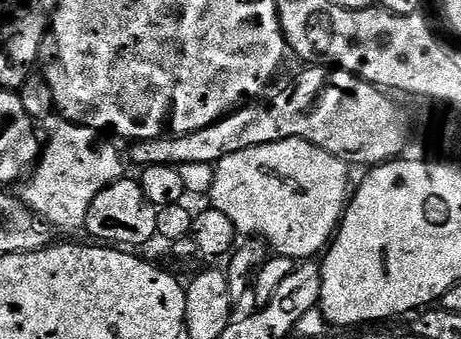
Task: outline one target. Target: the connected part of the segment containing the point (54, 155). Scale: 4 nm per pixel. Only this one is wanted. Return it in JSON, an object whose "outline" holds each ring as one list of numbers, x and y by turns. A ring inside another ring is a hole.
{"outline":[[64,122,52,134,49,142,42,146,40,161,30,177,19,187,18,197,25,202,35,214,39,214,49,226,60,230,80,230,86,220,86,212,90,212,90,204,94,204,94,196,102,192,110,184,125,177,124,162,120,154,108,142,103,142,101,135,85,126,75,126,73,122]]}

